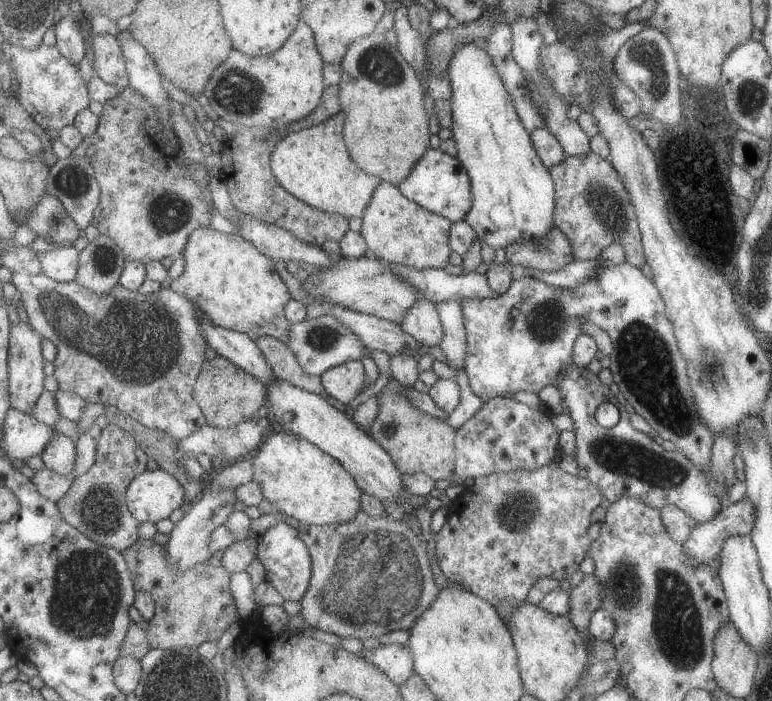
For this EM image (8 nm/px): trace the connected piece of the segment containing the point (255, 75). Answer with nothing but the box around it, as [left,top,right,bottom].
[205,20,327,131]

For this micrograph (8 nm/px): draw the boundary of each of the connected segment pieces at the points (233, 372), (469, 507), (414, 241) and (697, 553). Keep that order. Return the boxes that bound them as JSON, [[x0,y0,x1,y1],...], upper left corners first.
[[196,355,268,430],[431,461,602,624],[361,181,454,270],[682,495,754,565]]

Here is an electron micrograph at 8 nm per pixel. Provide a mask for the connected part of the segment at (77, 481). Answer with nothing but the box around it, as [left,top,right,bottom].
[56,424,148,550]

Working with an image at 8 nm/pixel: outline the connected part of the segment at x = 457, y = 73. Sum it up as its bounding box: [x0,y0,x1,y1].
[446,43,557,248]

